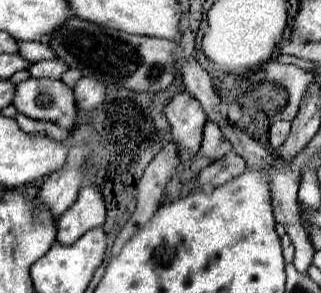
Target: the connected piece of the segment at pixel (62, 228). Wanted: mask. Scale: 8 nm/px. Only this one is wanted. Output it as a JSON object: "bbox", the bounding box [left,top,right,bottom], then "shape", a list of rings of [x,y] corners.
{"bbox":[56,183,106,245],"shape":[[[88,183],[80,189],[76,203],[56,223],[58,229],[56,239],[62,245],[72,245],[86,231],[94,227],[102,227],[104,221],[106,221],[104,197],[96,185]]]}

